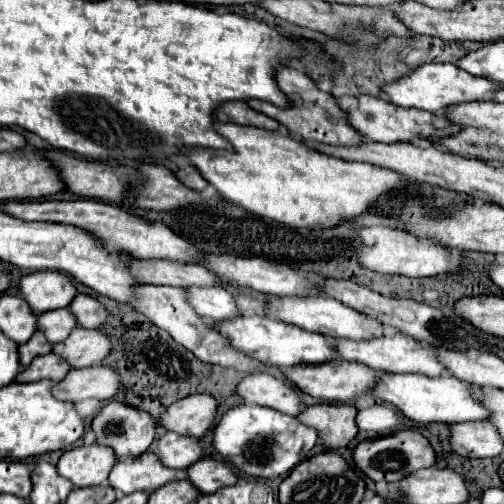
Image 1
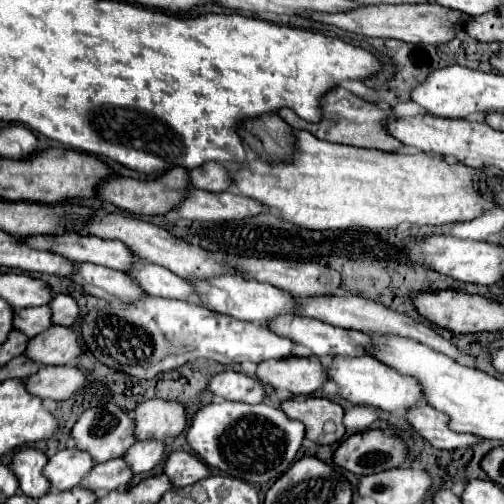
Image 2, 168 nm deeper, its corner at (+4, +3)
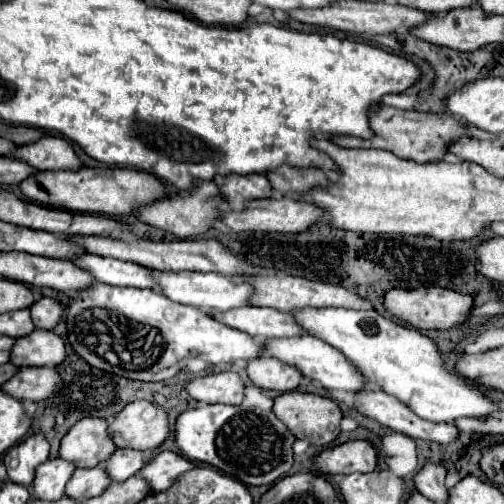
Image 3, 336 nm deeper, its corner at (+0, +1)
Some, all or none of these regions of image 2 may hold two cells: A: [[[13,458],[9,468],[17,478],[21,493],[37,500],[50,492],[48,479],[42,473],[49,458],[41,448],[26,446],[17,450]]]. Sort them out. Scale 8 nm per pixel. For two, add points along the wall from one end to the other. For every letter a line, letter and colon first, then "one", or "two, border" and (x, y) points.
A: one

